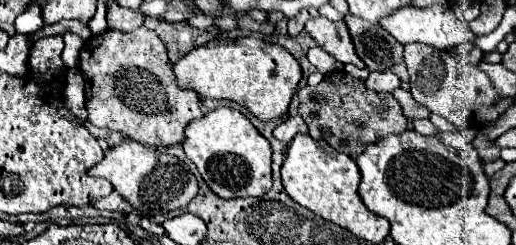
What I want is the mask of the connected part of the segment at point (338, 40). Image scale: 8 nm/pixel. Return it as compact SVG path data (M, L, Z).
M316 16L306 22L306 32L318 42L318 46L324 52L334 56L338 62L344 62L344 64L350 62L358 68L366 68L364 62L354 52L354 44L352 44L352 38L348 34L344 20L332 22L324 16Z

